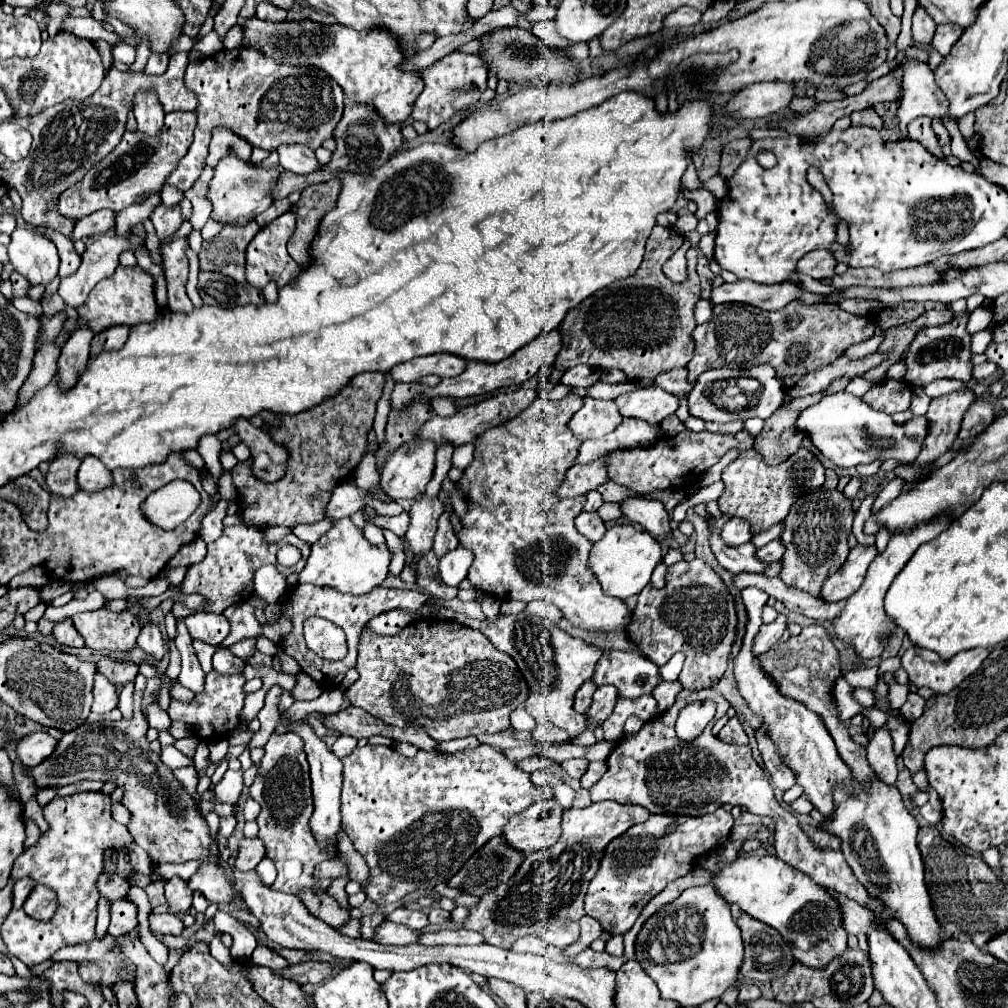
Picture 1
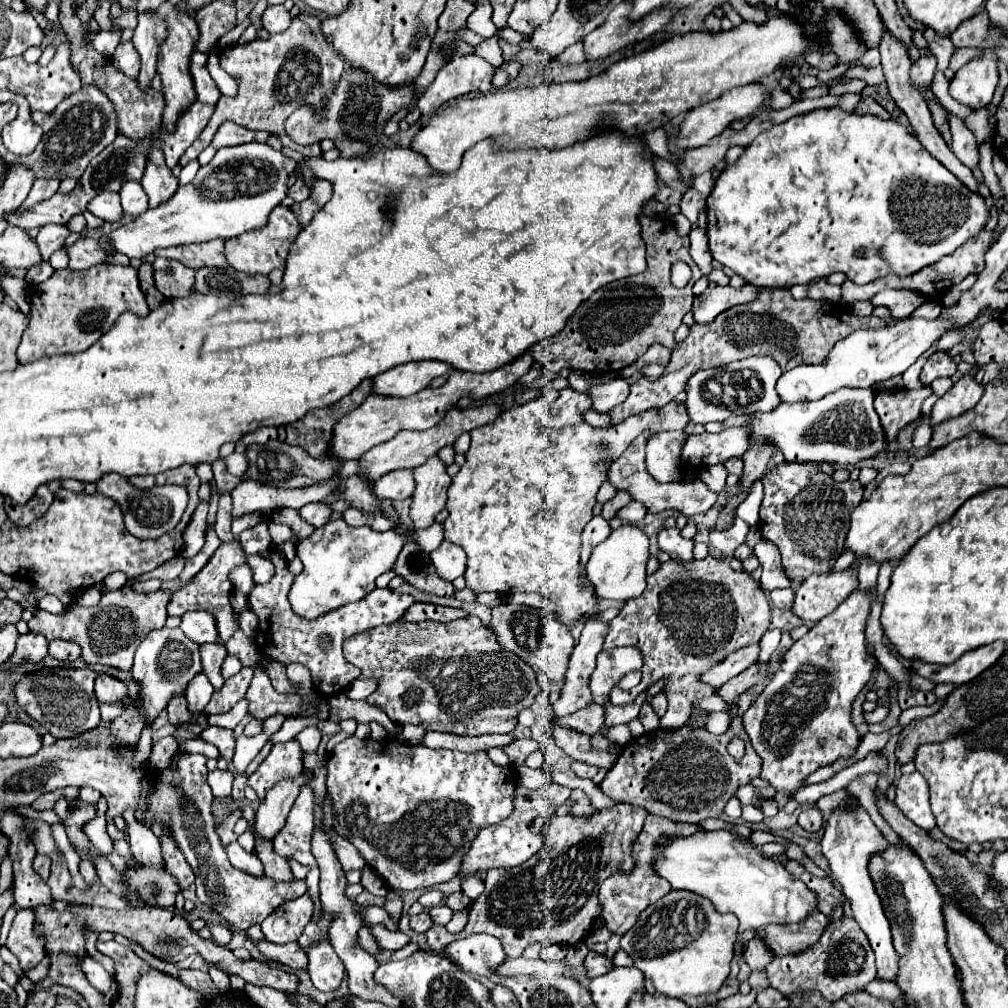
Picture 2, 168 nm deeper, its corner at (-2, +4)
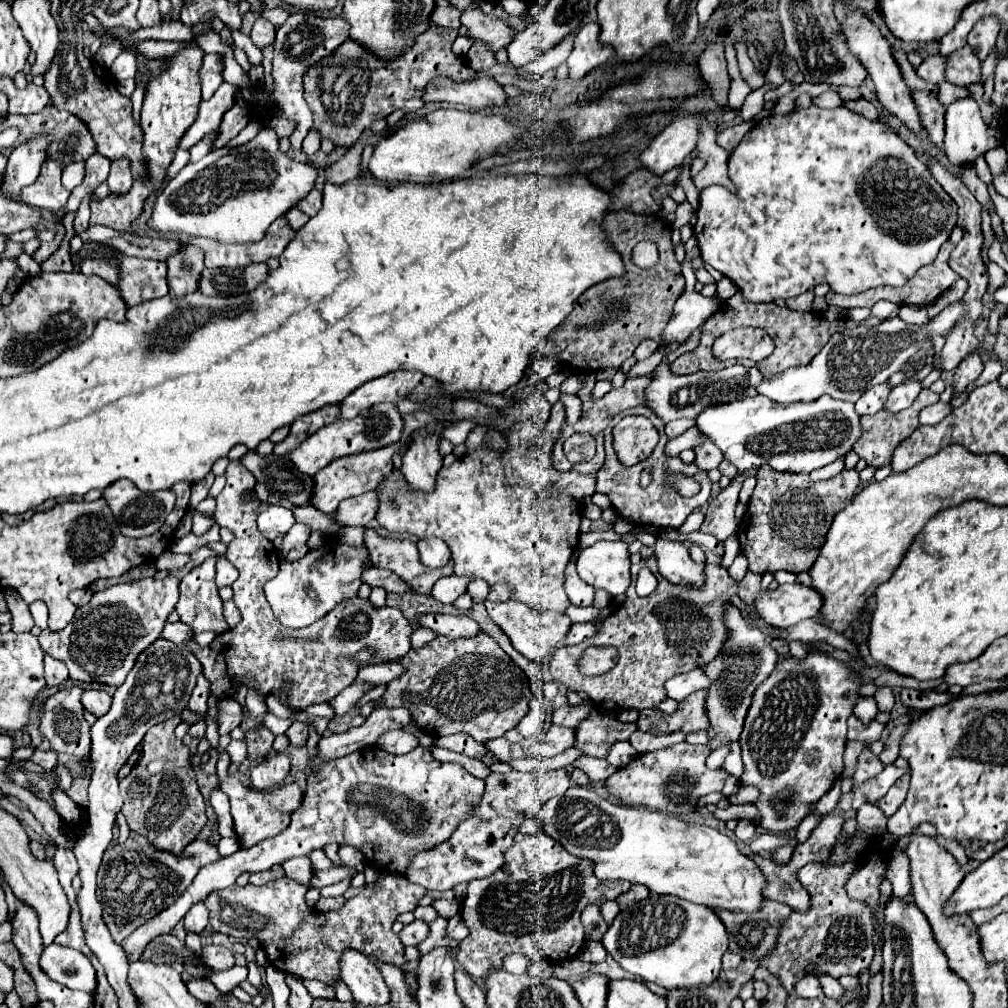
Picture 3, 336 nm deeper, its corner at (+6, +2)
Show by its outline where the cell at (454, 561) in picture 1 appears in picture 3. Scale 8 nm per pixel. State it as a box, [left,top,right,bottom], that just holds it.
[417,538,451,568]

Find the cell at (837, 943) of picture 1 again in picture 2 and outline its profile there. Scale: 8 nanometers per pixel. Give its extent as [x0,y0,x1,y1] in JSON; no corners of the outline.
[757,912,829,956]

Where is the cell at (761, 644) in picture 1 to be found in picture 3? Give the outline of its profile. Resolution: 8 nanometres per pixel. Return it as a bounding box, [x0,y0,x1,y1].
[665,668,713,702]

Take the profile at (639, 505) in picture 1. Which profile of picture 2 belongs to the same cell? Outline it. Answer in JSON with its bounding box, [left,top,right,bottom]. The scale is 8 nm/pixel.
[657,528,695,562]

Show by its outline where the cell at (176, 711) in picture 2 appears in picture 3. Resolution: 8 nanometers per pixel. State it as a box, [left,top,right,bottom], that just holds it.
[119,716,207,856]

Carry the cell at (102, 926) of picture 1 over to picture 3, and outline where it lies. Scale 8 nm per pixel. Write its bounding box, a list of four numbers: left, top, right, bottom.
[41,942,97,996]

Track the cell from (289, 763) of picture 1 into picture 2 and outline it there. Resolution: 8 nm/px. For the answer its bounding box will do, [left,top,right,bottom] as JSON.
[249,740,303,798]

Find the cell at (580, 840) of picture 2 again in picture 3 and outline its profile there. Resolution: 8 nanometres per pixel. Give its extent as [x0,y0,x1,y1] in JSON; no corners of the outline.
[455,834,629,978]

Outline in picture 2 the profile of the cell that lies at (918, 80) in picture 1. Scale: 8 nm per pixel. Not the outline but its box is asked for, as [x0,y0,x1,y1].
[949,114,979,170]

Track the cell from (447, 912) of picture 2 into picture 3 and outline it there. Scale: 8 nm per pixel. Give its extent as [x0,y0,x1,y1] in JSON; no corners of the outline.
[415,906,439,924]

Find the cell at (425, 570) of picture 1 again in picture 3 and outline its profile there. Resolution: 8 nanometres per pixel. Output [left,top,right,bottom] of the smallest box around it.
[363,568,409,592]

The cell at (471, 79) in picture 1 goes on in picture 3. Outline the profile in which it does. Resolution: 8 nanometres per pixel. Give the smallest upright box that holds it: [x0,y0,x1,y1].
[423,76,507,110]

